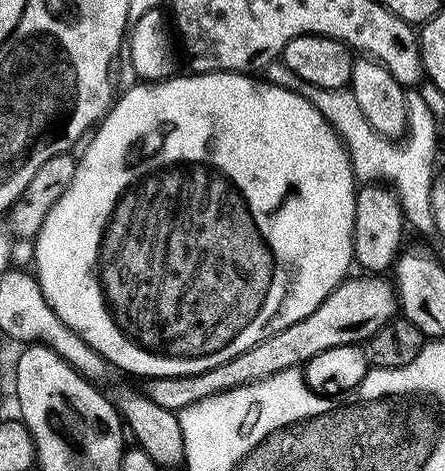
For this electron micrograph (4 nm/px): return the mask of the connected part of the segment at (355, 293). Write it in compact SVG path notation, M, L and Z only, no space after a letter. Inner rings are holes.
M367 275L364 278L346 278L318 305L316 311L265 338L241 355L195 376L146 378L142 382L142 393L155 405L177 413L193 402L212 397L213 394L236 389L237 386L247 385L250 381L271 377L281 369L306 364L313 355L327 351L330 347L360 344L370 340L398 314L398 297L394 284L388 278L379 275Z

